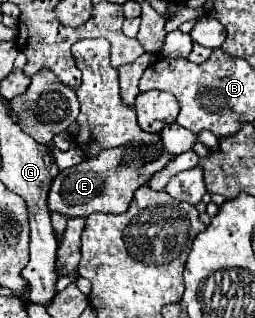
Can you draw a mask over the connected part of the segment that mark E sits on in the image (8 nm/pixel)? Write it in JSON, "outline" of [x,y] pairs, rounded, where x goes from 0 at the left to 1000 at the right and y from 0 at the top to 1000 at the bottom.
{"outline":[[[620,447],[620,459],[463,459],[408,472],[376,497],[235,535],[196,591],[188,660],[251,673],[267,686],[337,686],[369,667],[478,673],[494,667],[525,597],[573,579],[604,541],[635,535],[667,497],[675,484],[635,472],[635,447]]]}

